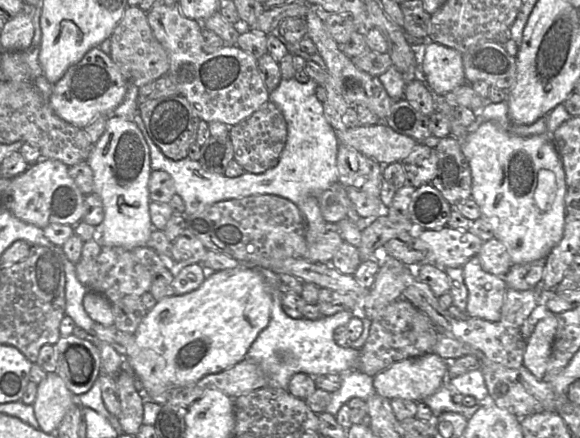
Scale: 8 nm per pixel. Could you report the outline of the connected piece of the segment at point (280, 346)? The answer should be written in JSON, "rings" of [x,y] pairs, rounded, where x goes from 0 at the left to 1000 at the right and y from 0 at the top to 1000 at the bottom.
{"rings":[[[467,658],[469,699],[462,742],[445,763],[433,785],[424,815],[440,826],[459,858],[462,884],[495,890],[505,854],[522,849],[538,861],[552,854],[586,854],[588,877],[583,890],[571,897],[571,913],[560,934],[562,943],[578,950],[590,925],[605,909],[616,906],[633,916],[645,897],[643,858],[614,842],[617,799],[629,785],[636,767],[640,733],[626,724],[626,756],[600,792],[581,788],[576,756],[581,747],[598,740],[612,719],[607,710],[586,710],[574,719],[536,731],[497,721],[484,694],[486,674],[498,664],[474,664]]]}

